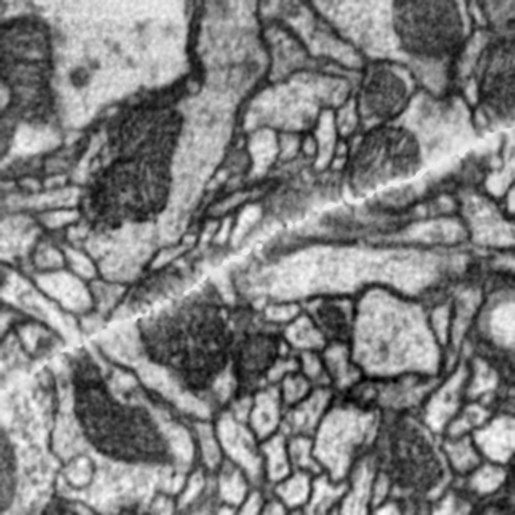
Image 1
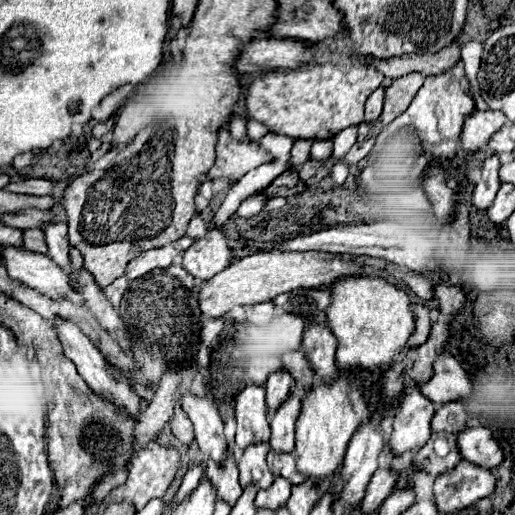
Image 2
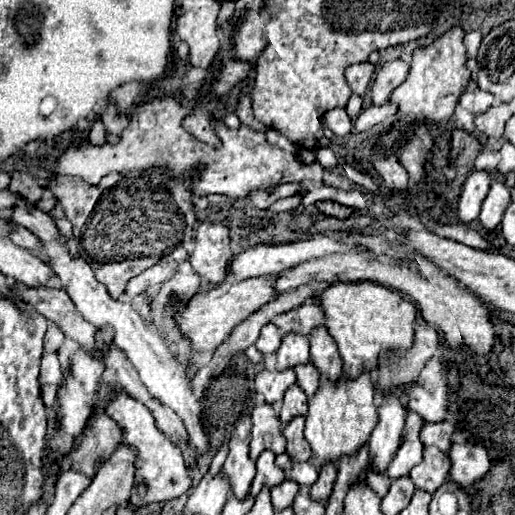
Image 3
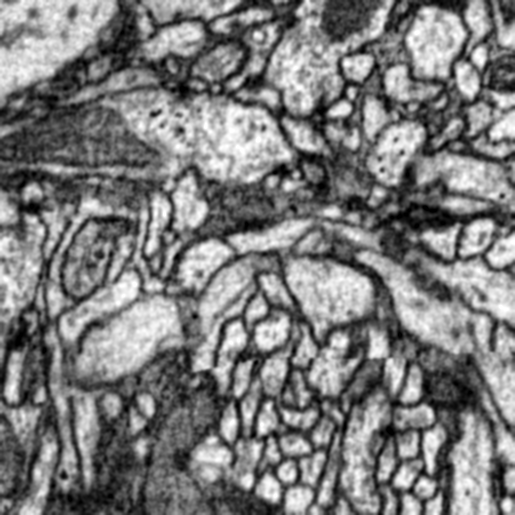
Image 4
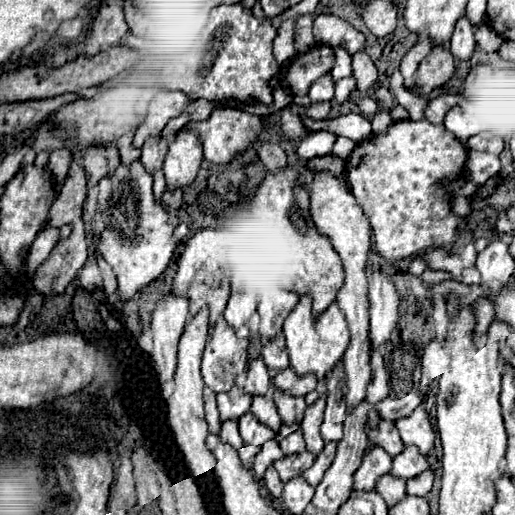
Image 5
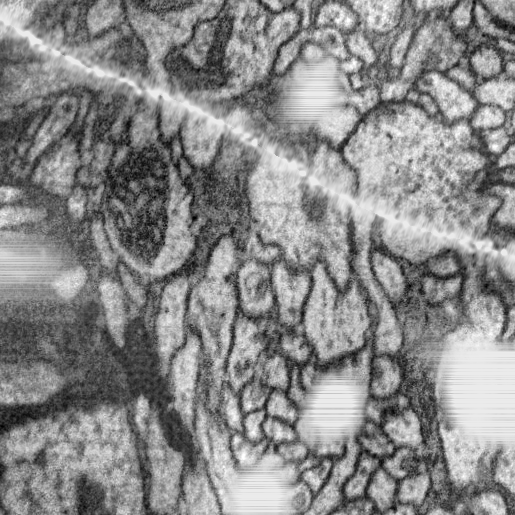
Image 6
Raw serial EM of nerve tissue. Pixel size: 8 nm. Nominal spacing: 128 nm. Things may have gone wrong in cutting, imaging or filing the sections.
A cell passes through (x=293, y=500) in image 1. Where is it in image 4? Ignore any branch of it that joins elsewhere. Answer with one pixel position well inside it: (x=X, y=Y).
(x=287, y=472)

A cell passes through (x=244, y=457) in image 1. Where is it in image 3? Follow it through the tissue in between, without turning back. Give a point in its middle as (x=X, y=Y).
(x=145, y=347)

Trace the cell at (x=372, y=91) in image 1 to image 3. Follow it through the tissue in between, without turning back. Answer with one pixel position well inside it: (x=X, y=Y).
(x=393, y=74)

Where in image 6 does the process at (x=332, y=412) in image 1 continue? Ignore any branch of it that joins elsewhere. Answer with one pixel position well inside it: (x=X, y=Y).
(x=336, y=324)

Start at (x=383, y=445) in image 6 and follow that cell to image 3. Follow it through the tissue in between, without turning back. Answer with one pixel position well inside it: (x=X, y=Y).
(x=427, y=477)

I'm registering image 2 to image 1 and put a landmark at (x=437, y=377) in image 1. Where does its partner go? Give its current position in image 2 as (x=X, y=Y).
(x=427, y=375)

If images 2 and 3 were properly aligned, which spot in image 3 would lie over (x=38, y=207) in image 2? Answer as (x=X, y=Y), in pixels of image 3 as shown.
(x=44, y=216)

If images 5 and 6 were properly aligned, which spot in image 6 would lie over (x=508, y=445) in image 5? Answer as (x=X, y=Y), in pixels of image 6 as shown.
(x=505, y=452)

